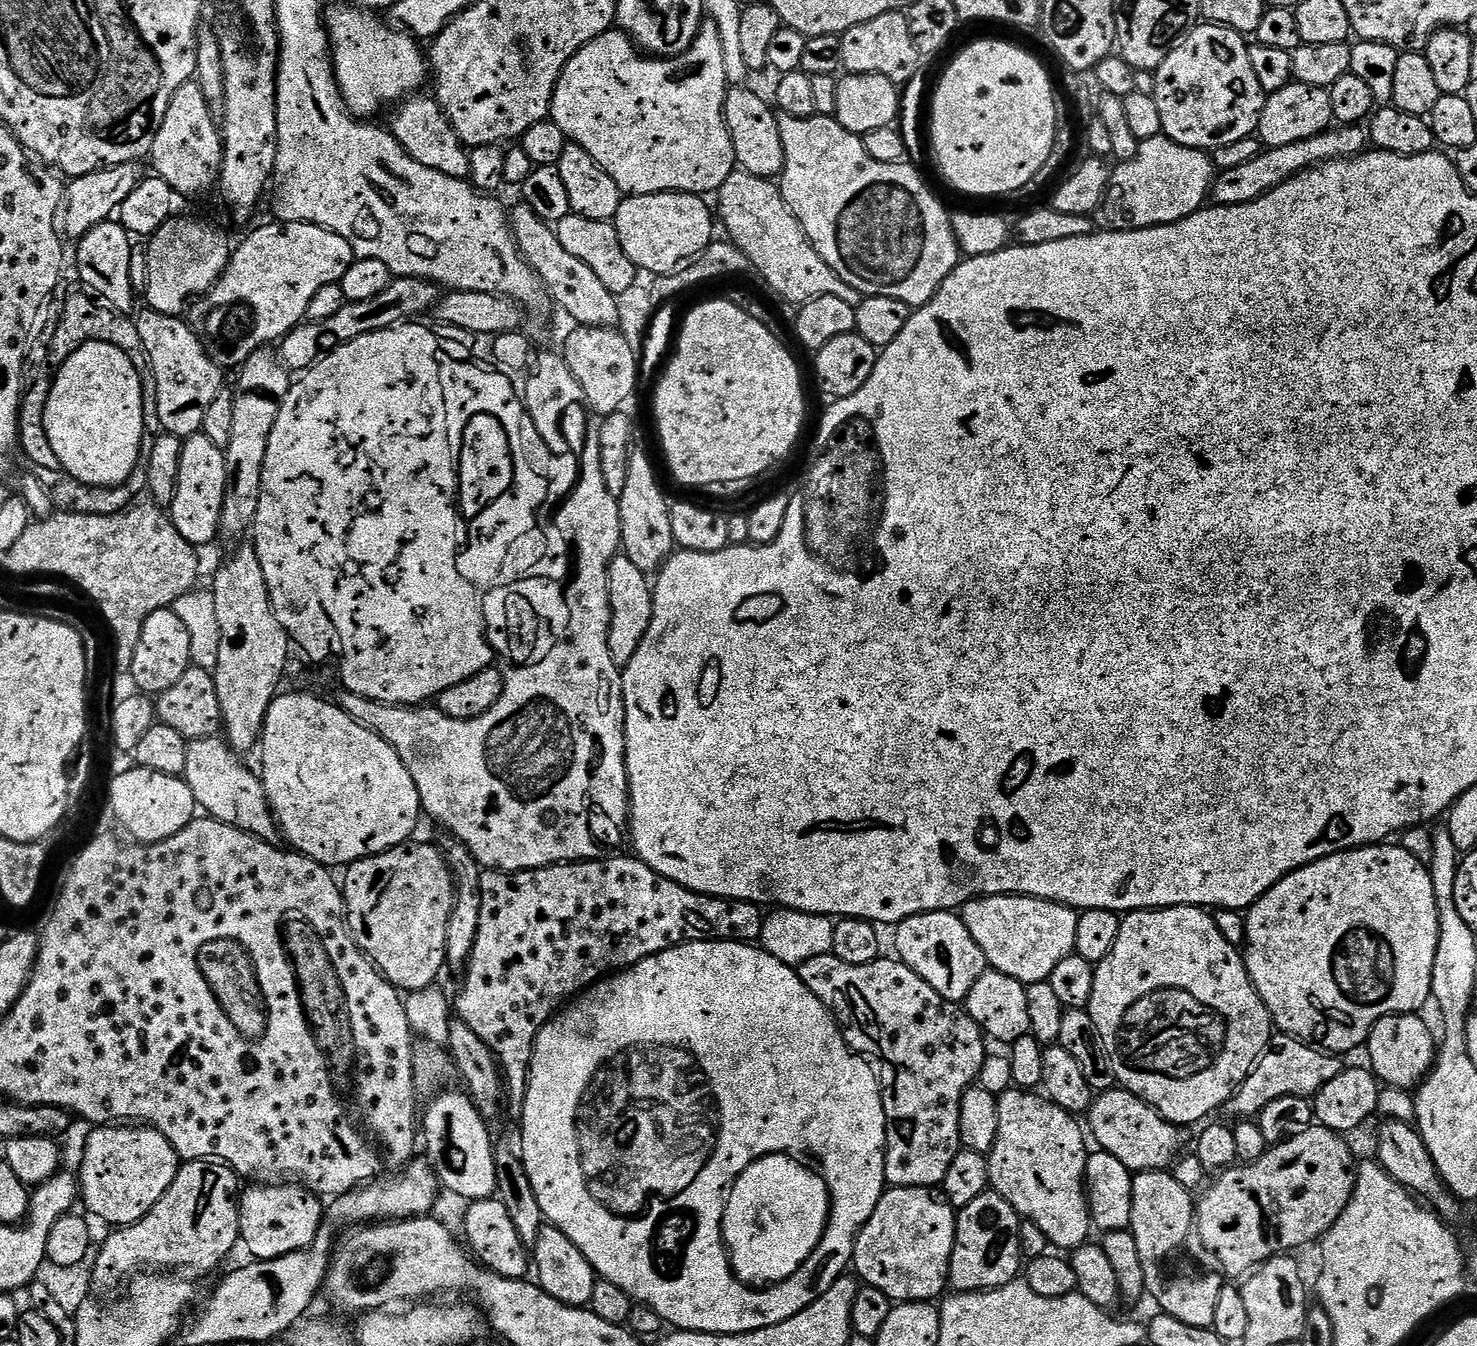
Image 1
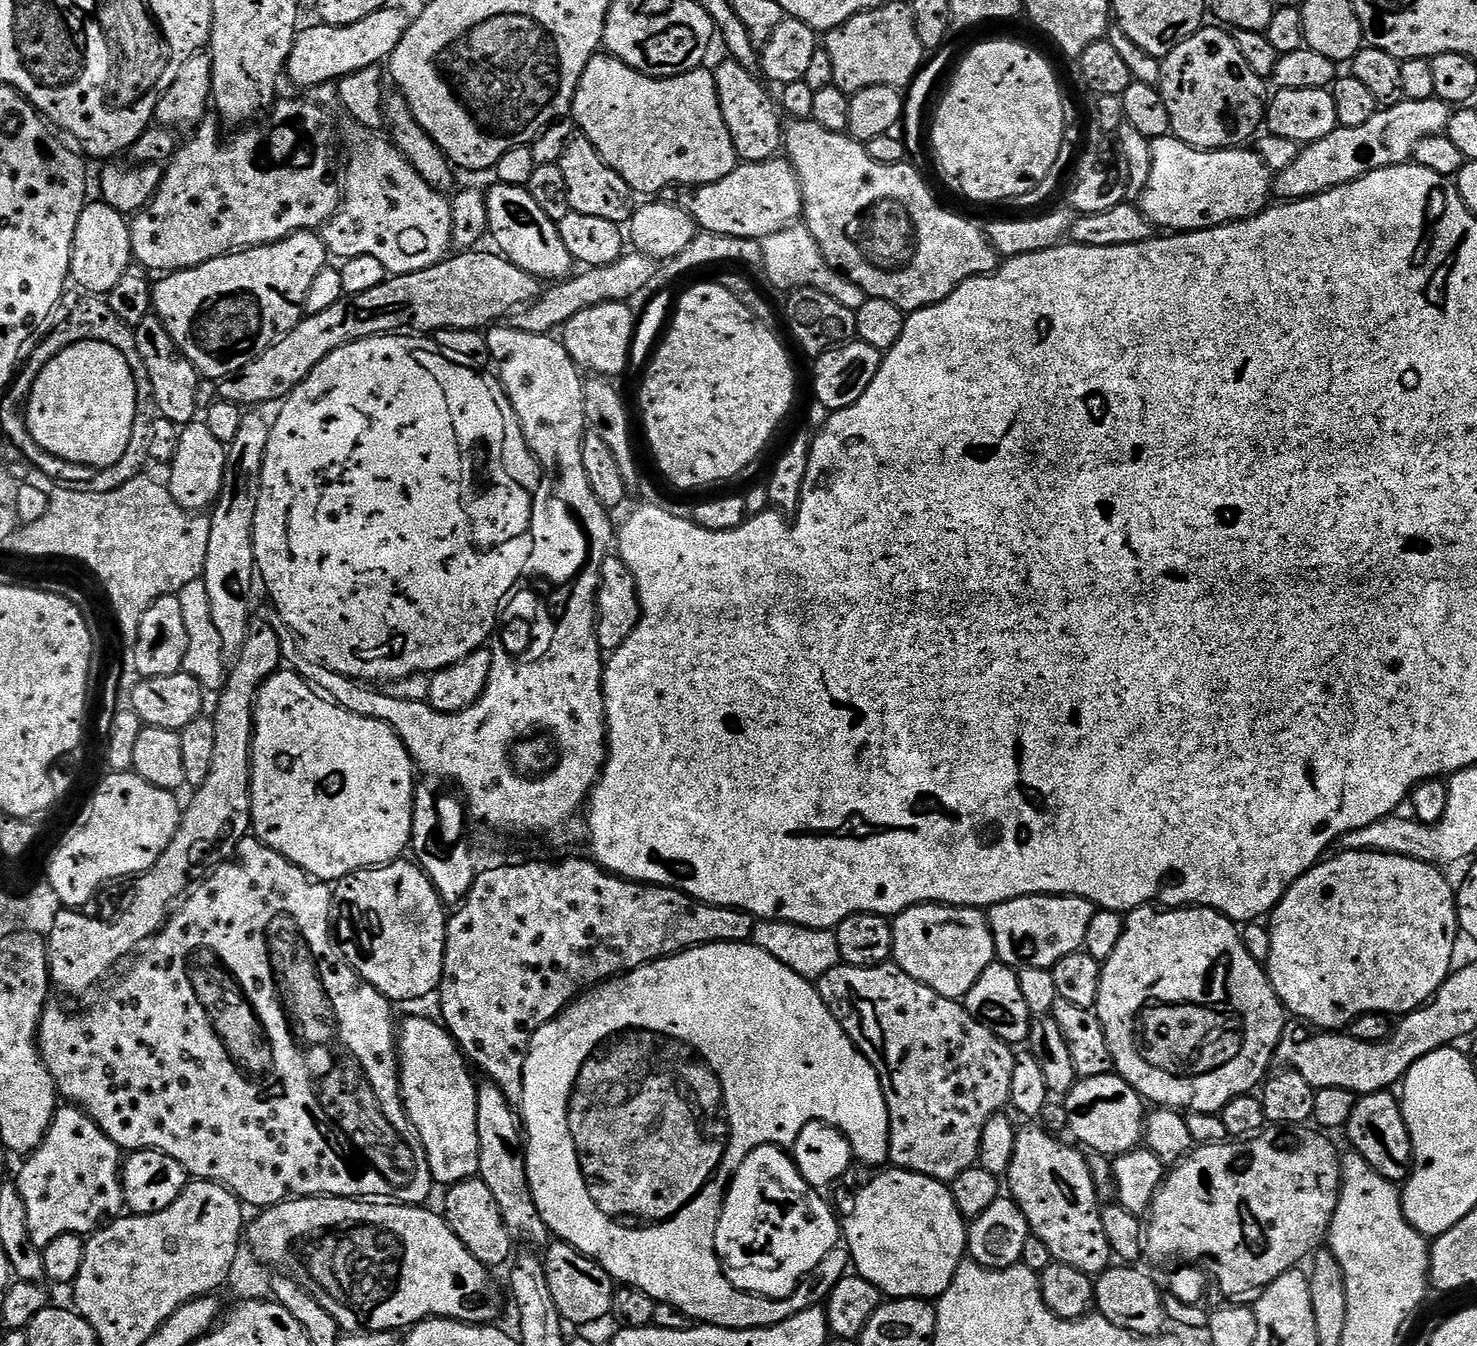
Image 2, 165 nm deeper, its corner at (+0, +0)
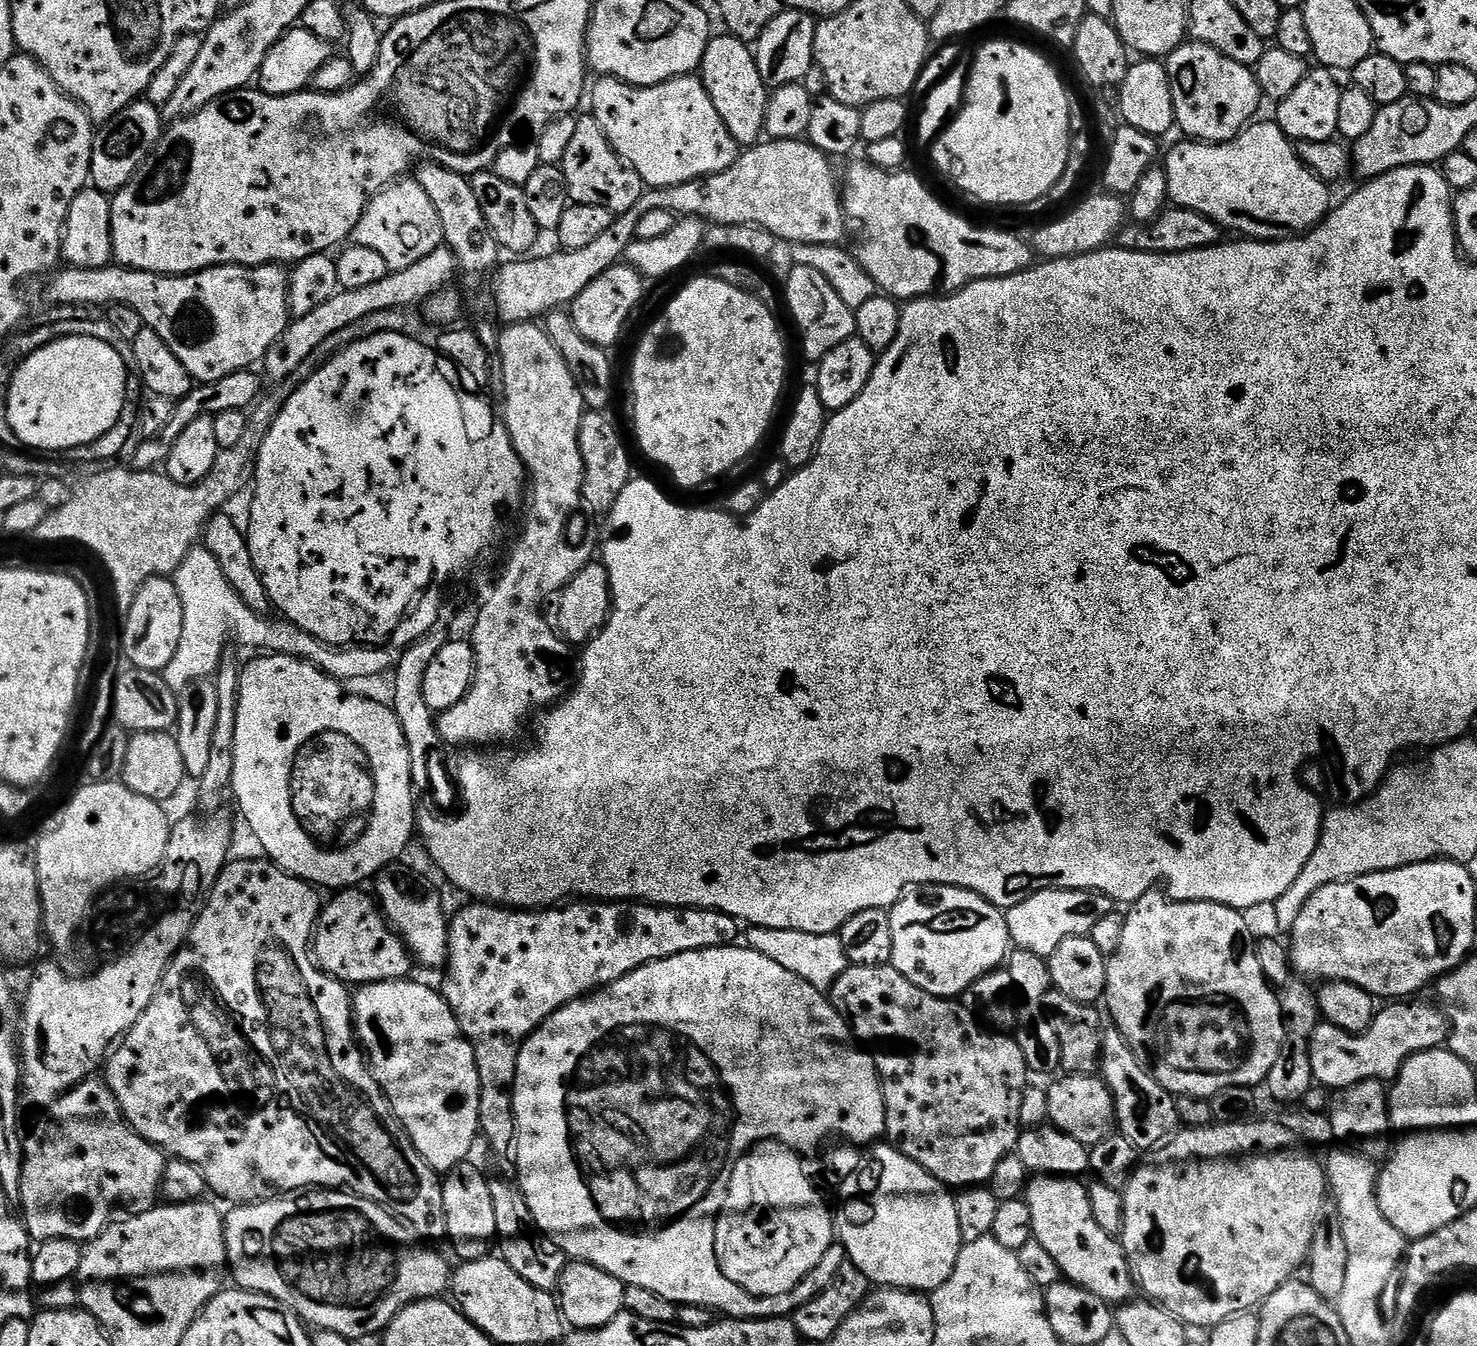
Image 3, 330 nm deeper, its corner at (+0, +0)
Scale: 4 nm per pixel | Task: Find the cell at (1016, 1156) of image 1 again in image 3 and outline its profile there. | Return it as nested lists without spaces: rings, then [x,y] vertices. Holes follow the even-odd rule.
[[[1033,1175],[1029,1179],[1026,1185],[1026,1199],[1030,1206],[1030,1218],[1034,1221],[1033,1237],[1042,1244],[1054,1261],[1058,1262],[1063,1279],[1067,1283],[1090,1290],[1090,1294],[1098,1294],[1098,1298],[1110,1305],[1126,1304],[1137,1295],[1138,1285],[1128,1265],[1124,1246],[1117,1237],[1106,1234],[1106,1230],[1102,1230],[1102,1226],[1094,1222],[1094,1210],[1090,1210],[1087,1187],[1083,1183],[1080,1185],[1080,1182],[1071,1176]]]

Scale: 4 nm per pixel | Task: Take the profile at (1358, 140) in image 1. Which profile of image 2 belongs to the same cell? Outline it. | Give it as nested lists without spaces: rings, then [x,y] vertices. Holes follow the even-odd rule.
[[[1435,98],[1430,100],[1403,100],[1389,108],[1380,108],[1362,126],[1350,126],[1349,128],[1337,127],[1326,138],[1318,138],[1312,144],[1301,147],[1298,158],[1290,162],[1281,172],[1272,177],[1272,196],[1277,201],[1305,200],[1311,196],[1322,194],[1326,190],[1334,190],[1346,182],[1354,182],[1374,170],[1389,168],[1395,164],[1406,164],[1413,159],[1418,142],[1426,136],[1441,135],[1447,129],[1448,119],[1453,114],[1453,109],[1443,100]]]

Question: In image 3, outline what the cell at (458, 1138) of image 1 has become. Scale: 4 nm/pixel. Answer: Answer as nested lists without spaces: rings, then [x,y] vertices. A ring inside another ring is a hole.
[[[412,978],[361,984],[352,998],[352,1018],[372,1076],[380,1083],[418,1154],[437,1174],[447,1174],[454,1166],[465,1163],[480,1132],[478,1066],[472,1044],[462,1034],[443,995],[437,989],[435,992],[424,984],[415,984]]]

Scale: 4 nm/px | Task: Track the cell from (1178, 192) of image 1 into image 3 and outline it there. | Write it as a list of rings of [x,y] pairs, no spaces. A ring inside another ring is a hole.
[[[1253,122],[1236,137],[1235,140],[1229,140],[1227,144],[1209,144],[1207,142],[1184,142],[1188,144],[1176,144],[1168,152],[1168,157],[1163,157],[1162,167],[1166,170],[1166,182],[1168,183],[1169,201],[1177,208],[1194,210],[1206,218],[1210,218],[1215,224],[1220,225],[1221,229],[1232,231],[1232,234],[1239,234],[1244,238],[1253,240],[1290,240],[1293,236],[1303,236],[1312,228],[1316,227],[1330,211],[1328,204],[1329,185],[1325,184],[1319,176],[1314,175],[1309,168],[1305,168],[1300,156],[1296,152],[1296,144],[1288,139],[1287,134],[1280,129],[1280,125],[1275,122],[1269,124],[1259,124]]]

